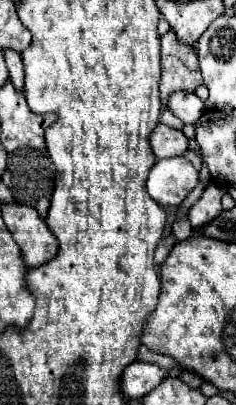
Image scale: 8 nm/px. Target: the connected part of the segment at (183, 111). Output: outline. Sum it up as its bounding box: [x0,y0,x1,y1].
[166,91,204,123]

